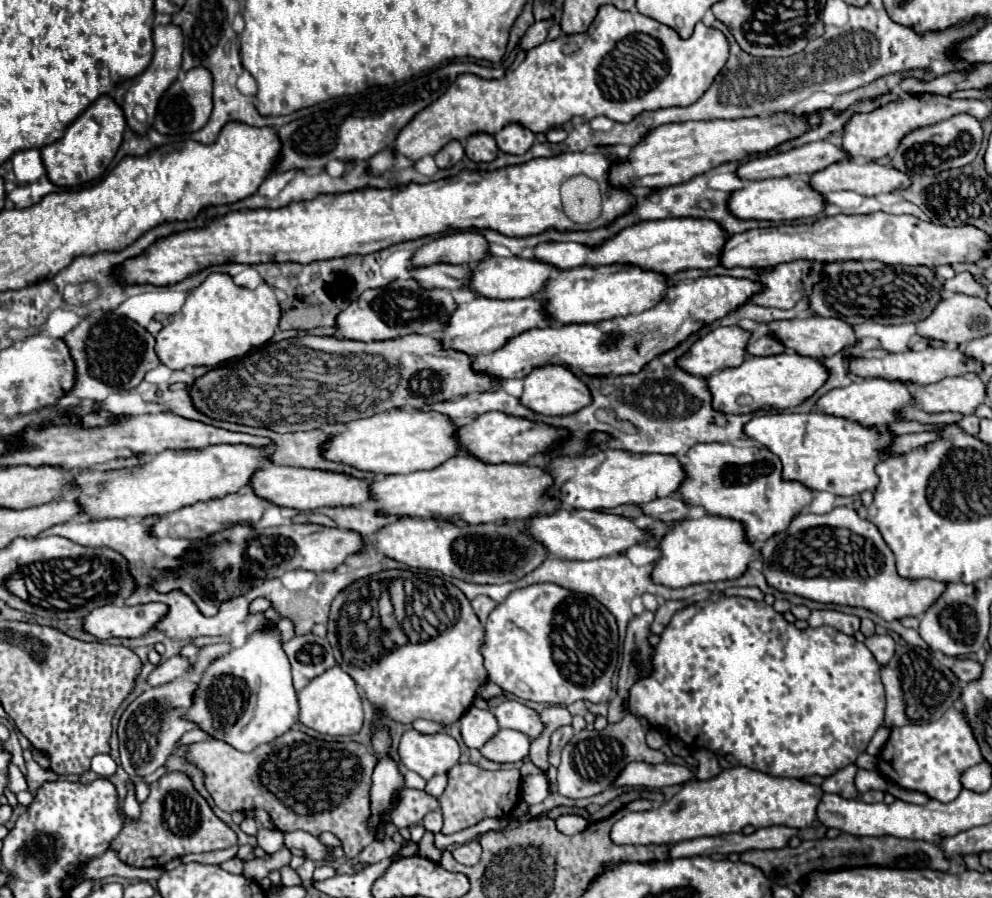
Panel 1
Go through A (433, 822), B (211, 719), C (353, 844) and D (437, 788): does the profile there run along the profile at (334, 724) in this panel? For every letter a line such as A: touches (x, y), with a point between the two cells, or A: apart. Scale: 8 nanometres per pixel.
A: apart
B: touches (298, 707)
C: touches (330, 737)
D: apart

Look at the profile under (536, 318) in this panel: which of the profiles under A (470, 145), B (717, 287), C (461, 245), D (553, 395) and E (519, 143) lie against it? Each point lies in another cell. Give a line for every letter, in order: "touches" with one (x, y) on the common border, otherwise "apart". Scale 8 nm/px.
A: apart
B: touches (511, 338)
C: apart
D: apart
E: apart

